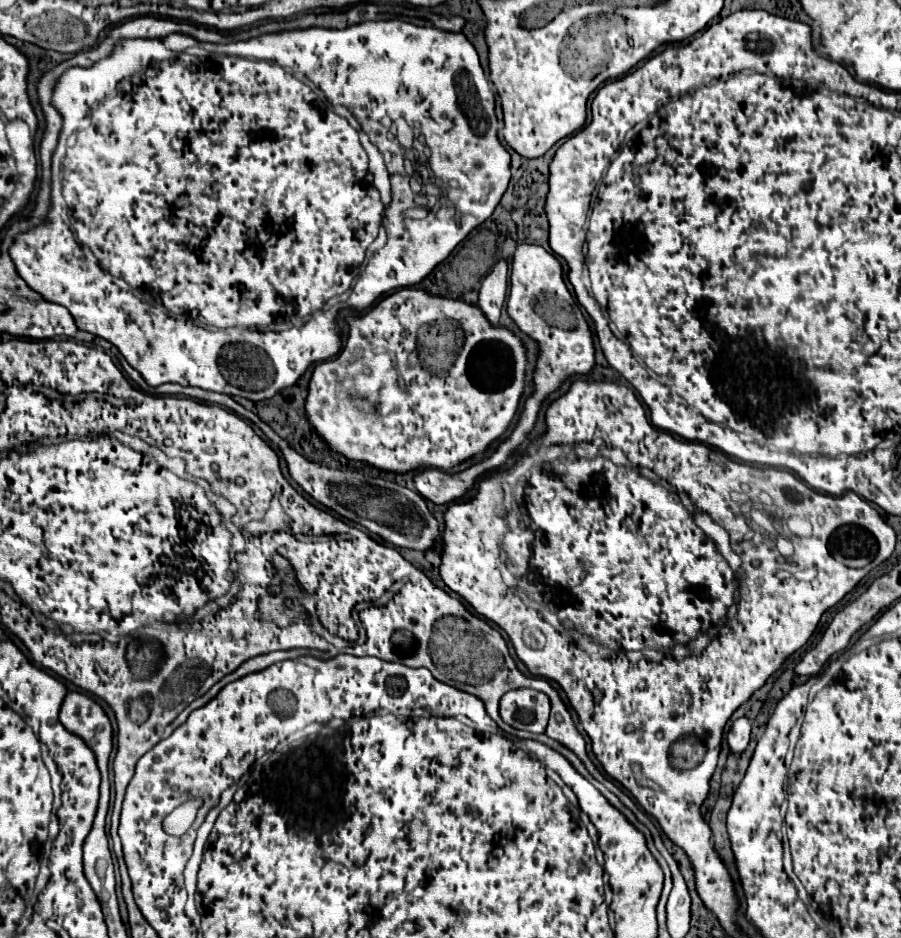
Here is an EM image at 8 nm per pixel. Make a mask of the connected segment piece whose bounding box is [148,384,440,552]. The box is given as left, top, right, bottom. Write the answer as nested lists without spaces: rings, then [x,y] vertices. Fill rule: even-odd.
[[[164,384],[158,388],[148,386],[150,394],[172,394],[172,396],[188,396],[188,398],[196,398],[196,400],[204,400],[210,404],[220,404],[236,414],[240,414],[242,418],[254,422],[270,440],[274,440],[278,444],[278,448],[282,450],[286,464],[288,464],[288,472],[290,476],[302,486],[302,490],[306,494],[310,494],[316,502],[320,502],[322,506],[330,508],[332,512],[336,512],[338,516],[352,520],[360,526],[364,526],[366,530],[370,530],[372,534],[378,534],[380,538],[384,538],[386,542],[400,546],[400,548],[412,548],[412,550],[428,550],[436,538],[440,536],[438,530],[438,522],[436,518],[430,514],[430,510],[426,508],[426,502],[422,500],[422,496],[410,488],[404,488],[396,482],[384,480],[380,476],[364,476],[360,472],[350,472],[350,470],[332,470],[326,466],[320,466],[316,462],[306,460],[304,456],[300,456],[296,450],[292,450],[288,446],[286,440],[282,440],[266,422],[262,422],[256,414],[252,414],[250,410],[242,408],[238,402],[234,402],[230,396],[226,394],[216,394],[216,392],[208,392],[208,390],[200,390],[200,388],[182,388],[178,384]]]

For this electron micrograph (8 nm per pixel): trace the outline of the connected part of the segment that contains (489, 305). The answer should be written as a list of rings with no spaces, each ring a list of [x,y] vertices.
[[[500,258],[492,268],[492,272],[484,278],[476,300],[476,306],[484,312],[484,318],[490,324],[496,324],[502,314],[506,290],[508,290],[508,266],[506,260]]]

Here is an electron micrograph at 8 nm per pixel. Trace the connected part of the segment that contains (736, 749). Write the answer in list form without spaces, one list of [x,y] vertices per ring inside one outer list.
[[[738,718],[732,724],[732,728],[726,736],[730,752],[734,752],[734,754],[744,752],[744,748],[748,746],[748,740],[750,740],[750,720],[748,718]]]

